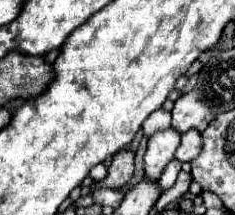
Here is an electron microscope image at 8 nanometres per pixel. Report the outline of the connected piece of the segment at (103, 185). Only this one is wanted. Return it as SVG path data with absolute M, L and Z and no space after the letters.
M120 151L108 169L108 175L102 181L92 183L90 189L92 189L92 193L96 193L100 189L122 189L132 181L132 175L134 175L134 153Z

